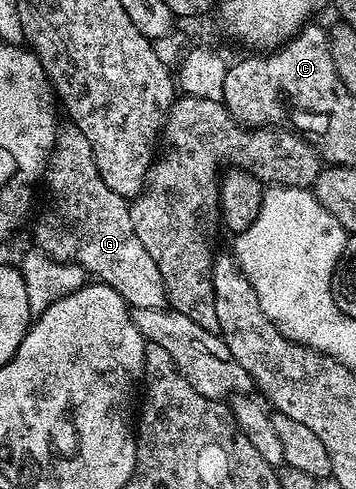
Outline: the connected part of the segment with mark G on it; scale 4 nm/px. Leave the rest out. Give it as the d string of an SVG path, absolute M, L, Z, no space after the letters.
M72 123L66 126L66 129L64 126L56 134L55 148L47 161L43 181L44 184L49 184L49 197L53 202L41 214L40 212L36 214L37 222L36 217L32 222L33 237L37 240L34 241L36 248L57 261L73 261L77 265L82 265L90 278L119 291L122 302L128 303L133 309L166 308L167 294L163 275L155 259L151 259L147 247L139 243L139 235L135 235L131 227L130 202L115 191L111 191L111 187L107 187L107 183L103 181L97 161L93 158L91 143L87 143L87 135L83 135L83 131L79 131Z

